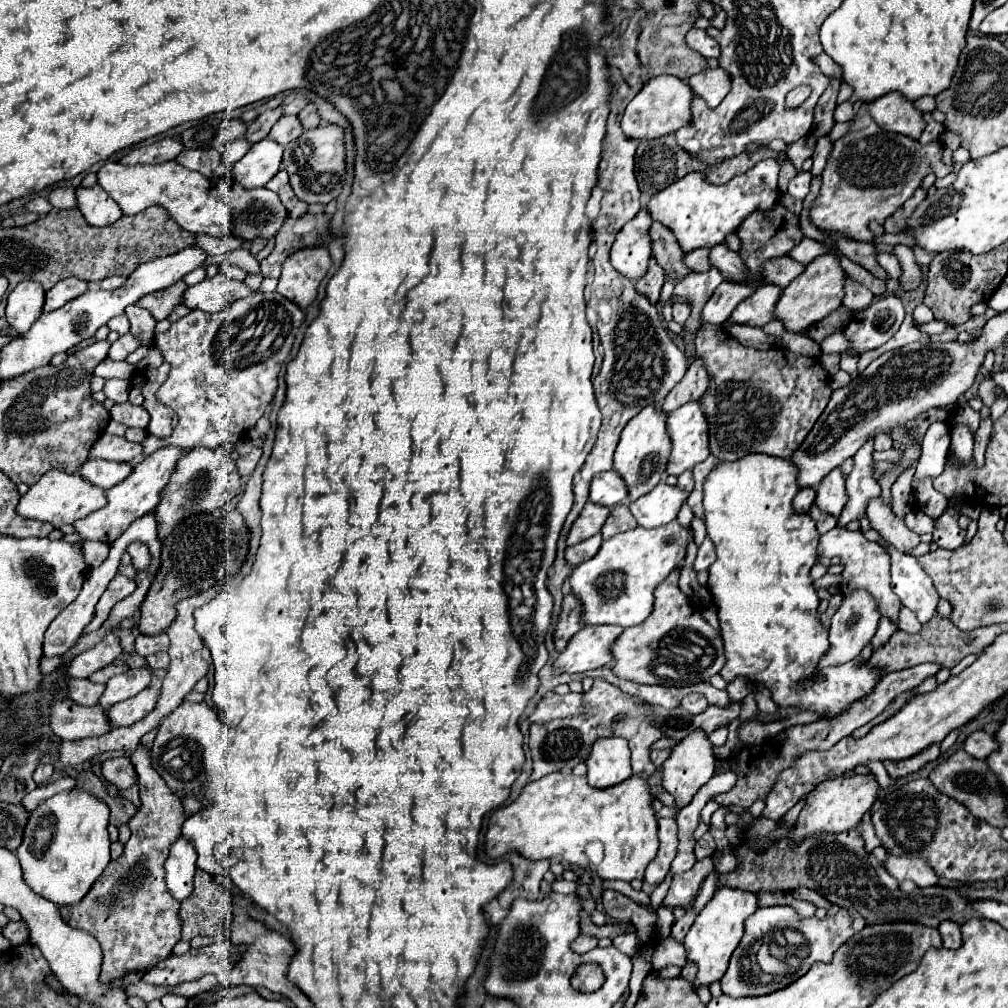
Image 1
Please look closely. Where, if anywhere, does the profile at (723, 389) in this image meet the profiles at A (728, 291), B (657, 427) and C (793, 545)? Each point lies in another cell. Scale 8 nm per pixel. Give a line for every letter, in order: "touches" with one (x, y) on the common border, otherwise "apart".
A: touches (712, 323)
B: apart
C: touches (756, 452)

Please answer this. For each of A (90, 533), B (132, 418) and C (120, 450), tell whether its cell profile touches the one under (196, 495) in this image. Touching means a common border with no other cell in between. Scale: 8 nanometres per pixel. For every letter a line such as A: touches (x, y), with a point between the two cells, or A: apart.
A: touches (169, 479)
B: apart
C: apart

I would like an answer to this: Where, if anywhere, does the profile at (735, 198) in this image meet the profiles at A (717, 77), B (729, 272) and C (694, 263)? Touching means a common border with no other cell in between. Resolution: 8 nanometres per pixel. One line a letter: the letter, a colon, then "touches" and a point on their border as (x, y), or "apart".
A: apart
B: touches (716, 244)
C: touches (696, 248)

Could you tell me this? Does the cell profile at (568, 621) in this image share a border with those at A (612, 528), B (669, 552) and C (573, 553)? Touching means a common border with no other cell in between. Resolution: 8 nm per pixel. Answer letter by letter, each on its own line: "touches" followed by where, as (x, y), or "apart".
A: apart
B: touches (581, 606)
C: apart

